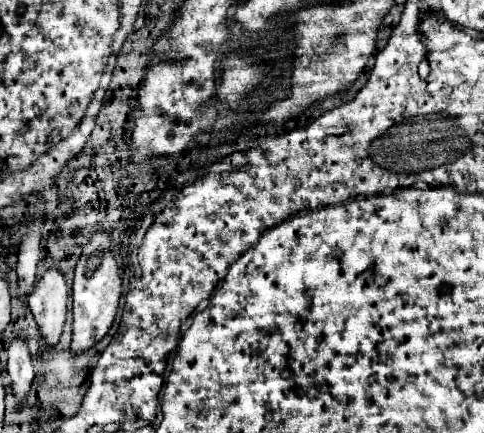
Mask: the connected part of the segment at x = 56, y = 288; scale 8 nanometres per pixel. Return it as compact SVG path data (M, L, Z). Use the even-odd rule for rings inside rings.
M56 268L48 270L38 280L34 292L28 296L28 306L46 346L56 346L68 312L68 286Z

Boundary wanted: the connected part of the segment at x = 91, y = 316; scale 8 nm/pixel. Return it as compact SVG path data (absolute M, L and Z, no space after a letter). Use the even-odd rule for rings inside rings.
M98 230L94 232L90 244L84 248L74 272L74 286L72 286L74 326L72 326L72 344L70 344L72 354L82 354L90 350L98 340L106 336L106 332L114 322L120 294L122 294L120 268L112 252L110 236L104 230Z

